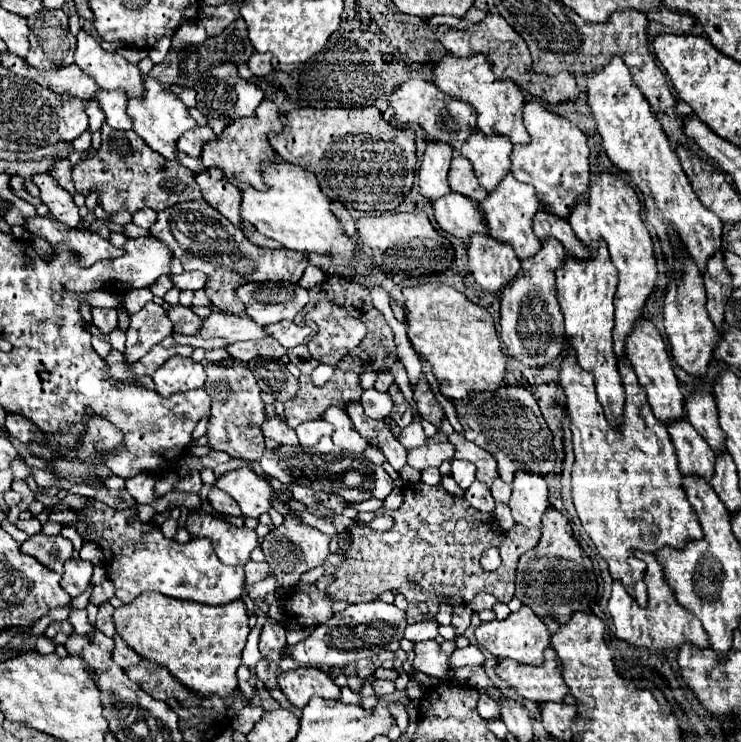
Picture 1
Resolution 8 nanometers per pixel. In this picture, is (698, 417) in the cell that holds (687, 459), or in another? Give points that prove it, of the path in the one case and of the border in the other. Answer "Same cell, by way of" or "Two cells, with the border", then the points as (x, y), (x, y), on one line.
Two cells, with the border (686, 419), (696, 429), (696, 432), (699, 432), (700, 436), (704, 437), (706, 444), (714, 451), (715, 457)

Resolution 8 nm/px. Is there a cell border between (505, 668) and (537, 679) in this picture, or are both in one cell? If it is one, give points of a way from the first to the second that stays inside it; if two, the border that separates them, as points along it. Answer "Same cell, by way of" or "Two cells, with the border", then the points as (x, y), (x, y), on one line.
Same cell, by way of (520, 683)

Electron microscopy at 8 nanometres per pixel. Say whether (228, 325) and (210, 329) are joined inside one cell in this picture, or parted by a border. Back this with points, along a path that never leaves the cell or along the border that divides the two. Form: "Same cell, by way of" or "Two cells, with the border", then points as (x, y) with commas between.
Same cell, by way of (219, 324)

